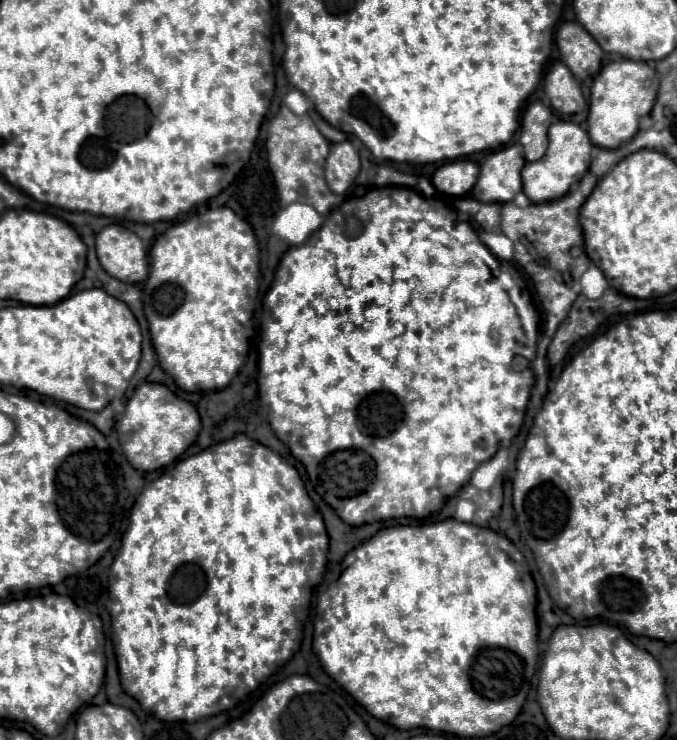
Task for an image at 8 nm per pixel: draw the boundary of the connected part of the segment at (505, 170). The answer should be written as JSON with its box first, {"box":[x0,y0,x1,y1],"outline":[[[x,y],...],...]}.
{"box":[473,143,525,203],"outline":[[[519,143],[493,151],[481,165],[473,197],[483,203],[507,203],[521,191],[521,169],[525,165]]]}

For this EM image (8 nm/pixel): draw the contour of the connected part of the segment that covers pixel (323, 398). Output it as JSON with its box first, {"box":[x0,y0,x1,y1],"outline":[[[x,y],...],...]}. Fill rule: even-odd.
{"box":[258,186,539,525],"outline":[[[401,186],[370,188],[364,195],[355,197],[353,202],[347,203],[352,206],[351,212],[340,211],[340,215],[337,212],[332,217],[334,219],[330,219],[329,214],[325,223],[301,247],[289,247],[279,261],[275,273],[275,285],[271,287],[271,291],[265,295],[263,301],[258,395],[263,400],[269,400],[269,423],[275,435],[285,445],[289,445],[293,457],[305,465],[315,491],[335,509],[335,513],[345,523],[363,525],[363,523],[402,517],[402,520],[398,519],[398,524],[406,525],[406,522],[404,523],[406,517],[412,519],[412,524],[414,519],[418,519],[416,517],[424,517],[424,524],[447,518],[455,519],[457,503],[459,499],[463,499],[457,495],[461,491],[457,492],[457,489],[471,479],[471,473],[481,463],[489,461],[499,449],[508,448],[512,439],[519,433],[529,401],[529,389],[535,381],[533,367],[529,369],[529,361],[533,363],[535,353],[527,346],[536,345],[539,335],[539,313],[535,310],[529,287],[526,291],[527,282],[521,273],[511,263],[497,259],[480,241],[475,230],[471,229],[471,225],[461,221],[453,209],[439,200],[427,201],[420,193]],[[361,197],[367,203],[367,209],[361,209],[359,201]],[[348,216],[357,217],[363,223],[363,233],[359,237],[349,239],[345,235],[344,222]]]}

